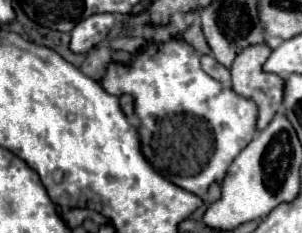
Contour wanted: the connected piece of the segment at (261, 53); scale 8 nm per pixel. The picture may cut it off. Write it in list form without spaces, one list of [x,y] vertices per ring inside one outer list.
[[[259,43],[259,45],[249,45],[245,47],[233,67],[231,67],[231,77],[233,77],[233,91],[255,101],[257,107],[259,107],[259,121],[257,121],[257,127],[259,129],[265,129],[265,125],[269,125],[269,121],[275,117],[275,113],[281,109],[283,105],[283,89],[285,89],[285,81],[281,75],[275,75],[275,73],[265,73],[263,71],[263,63],[267,61],[267,57],[271,55],[271,47],[267,43]]]

